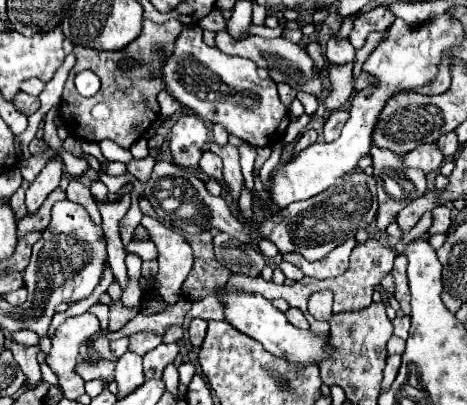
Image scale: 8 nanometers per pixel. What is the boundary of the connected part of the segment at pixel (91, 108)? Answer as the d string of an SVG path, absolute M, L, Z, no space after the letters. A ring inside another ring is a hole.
M144 19L142 35L120 51L108 53L108 51L74 47L76 65L68 75L62 101L58 107L62 125L68 129L68 133L78 139L94 143L110 139L116 145L130 149L130 145L136 143L160 115L156 97L160 91L166 89L164 81L160 79L160 65L168 59L168 53L172 53L172 45L176 41L176 35L180 35L182 27L184 25L176 19L166 21L164 25L156 25ZM84 69L94 71L102 81L102 87L94 97L82 97L74 87L74 77Z

